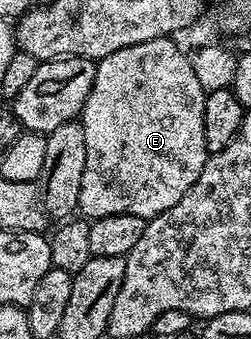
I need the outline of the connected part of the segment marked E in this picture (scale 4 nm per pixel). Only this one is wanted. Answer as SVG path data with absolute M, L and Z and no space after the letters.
M167 37L150 39L150 43L122 47L122 51L114 51L114 55L106 55L96 62L94 87L90 87L90 95L84 104L84 112L78 118L86 135L86 167L82 170L82 191L78 195L78 209L85 218L95 219L106 215L138 215L145 219L157 217L162 215L162 211L170 211L170 207L174 207L174 203L178 203L178 199L182 199L182 195L186 195L186 191L194 187L198 175L202 175L202 167L210 156L206 147L206 131L202 127L205 91L202 83L198 83L194 75L194 67L190 67L188 53L180 50L174 42L175 40Z

